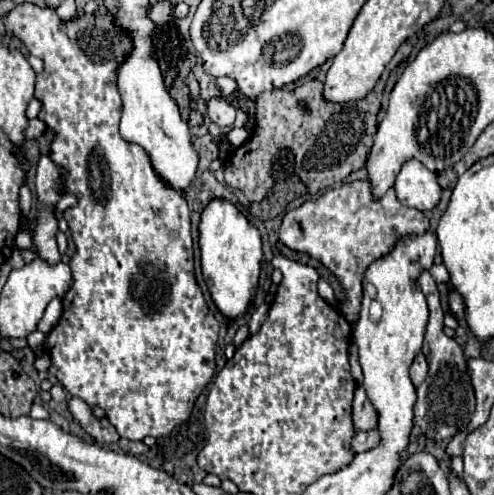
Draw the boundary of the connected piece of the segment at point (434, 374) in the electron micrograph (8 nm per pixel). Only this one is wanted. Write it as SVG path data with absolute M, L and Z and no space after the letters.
M420 272L418 276L418 284L426 296L428 308L430 308L430 320L428 320L428 328L426 328L426 336L424 336L424 356L430 364L430 372L428 378L416 388L418 390L418 402L414 406L414 414L416 414L416 424L422 428L422 432L426 434L426 438L432 440L448 440L452 436L456 436L458 432L466 430L470 416L474 414L474 390L470 384L470 376L468 376L468 368L466 368L466 358L462 348L458 346L458 342L450 340L442 328L444 328L444 312L440 306L440 296L438 296L438 288L434 278L430 276L430 272Z

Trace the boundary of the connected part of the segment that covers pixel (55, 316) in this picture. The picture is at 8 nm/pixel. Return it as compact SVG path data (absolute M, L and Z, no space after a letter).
M54 298L47 306L43 317L41 318L37 328L44 334L48 334L52 328L58 323L62 315L62 301L60 298Z

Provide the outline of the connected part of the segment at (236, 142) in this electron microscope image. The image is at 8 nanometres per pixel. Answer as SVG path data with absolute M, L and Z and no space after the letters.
M232 128L230 132L220 134L218 140L224 140L224 138L226 138L232 146L240 146L240 144L244 144L244 142L248 140L248 136L250 136L250 134L248 134L244 128Z

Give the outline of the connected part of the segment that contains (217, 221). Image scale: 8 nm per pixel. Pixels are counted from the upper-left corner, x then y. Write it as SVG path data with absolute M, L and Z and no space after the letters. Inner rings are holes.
M212 200L200 220L200 252L202 276L212 296L212 302L228 320L244 318L258 288L262 264L260 232L226 200Z

